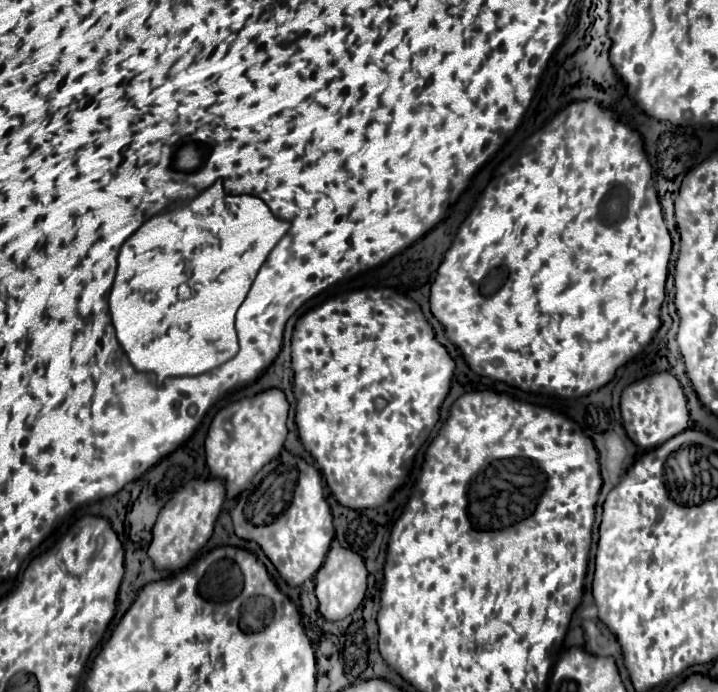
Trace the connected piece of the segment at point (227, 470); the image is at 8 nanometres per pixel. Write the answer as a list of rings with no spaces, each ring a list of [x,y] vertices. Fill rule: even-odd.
[[[267,389],[219,409],[219,413],[213,417],[205,439],[207,467],[213,477],[221,477],[225,481],[229,497],[239,495],[249,485],[253,475],[281,453],[287,437],[287,413],[289,403],[285,393],[281,389]]]

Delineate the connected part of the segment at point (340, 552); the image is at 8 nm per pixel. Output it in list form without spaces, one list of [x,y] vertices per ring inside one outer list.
[[[333,543],[325,557],[325,563],[315,575],[315,595],[319,599],[321,615],[329,621],[337,621],[351,615],[363,601],[365,591],[367,591],[367,569],[363,557],[351,549],[341,547],[339,543]]]

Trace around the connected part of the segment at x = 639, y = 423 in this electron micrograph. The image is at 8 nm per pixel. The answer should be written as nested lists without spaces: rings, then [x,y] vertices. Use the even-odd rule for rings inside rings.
[[[669,371],[653,373],[649,377],[643,377],[621,393],[621,417],[623,427],[633,443],[637,443],[643,449],[655,449],[673,435],[681,433],[689,425],[689,409],[687,409],[687,397],[683,393],[681,383],[677,377],[673,377]]]

